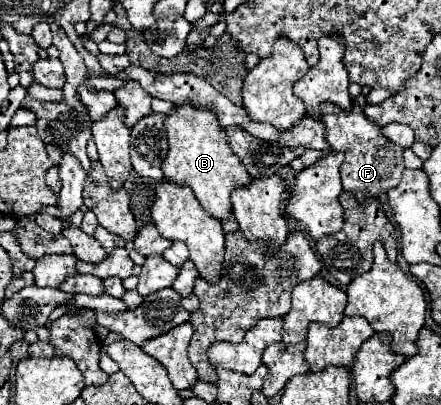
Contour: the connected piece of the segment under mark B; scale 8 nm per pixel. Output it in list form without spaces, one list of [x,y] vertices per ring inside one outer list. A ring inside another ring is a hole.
[[[176,105],[176,111],[166,115],[164,127],[168,137],[168,155],[162,163],[164,177],[168,181],[188,185],[210,215],[224,219],[232,211],[230,191],[252,181],[240,159],[228,145],[226,129],[218,123],[216,115],[210,109],[196,105]]]

